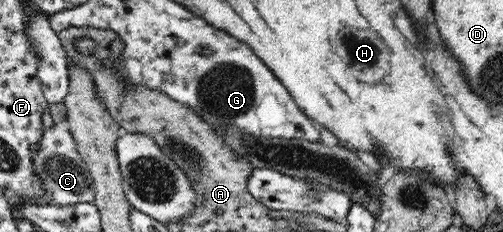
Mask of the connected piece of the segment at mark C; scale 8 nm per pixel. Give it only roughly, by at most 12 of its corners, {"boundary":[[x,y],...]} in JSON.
{"boundary":[[44,130],[33,159],[47,205],[94,203],[72,133]]}

